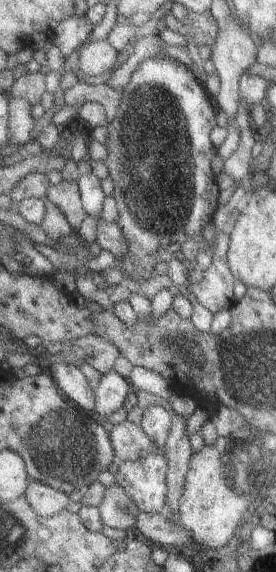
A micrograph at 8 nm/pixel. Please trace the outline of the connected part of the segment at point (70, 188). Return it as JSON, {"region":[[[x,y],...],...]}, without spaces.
{"region":[[[61,180],[56,184],[49,184],[45,198],[56,205],[66,218],[73,230],[80,227],[82,219],[87,213],[82,209],[76,180]]]}

